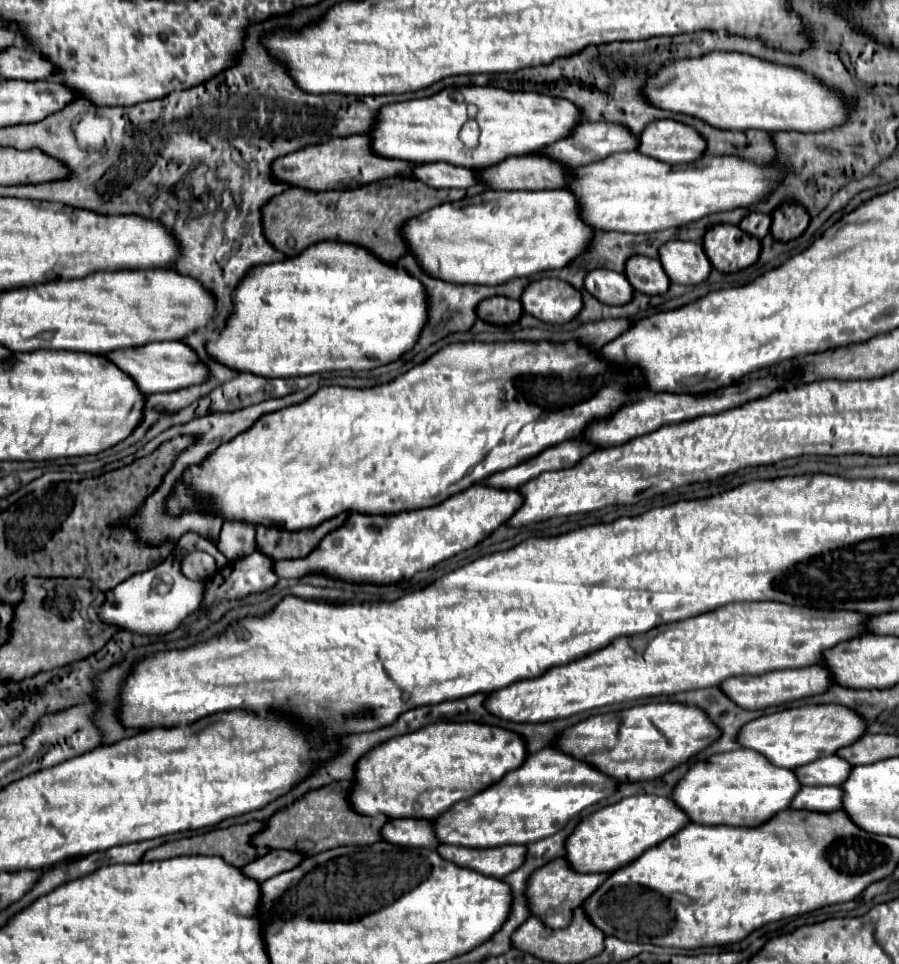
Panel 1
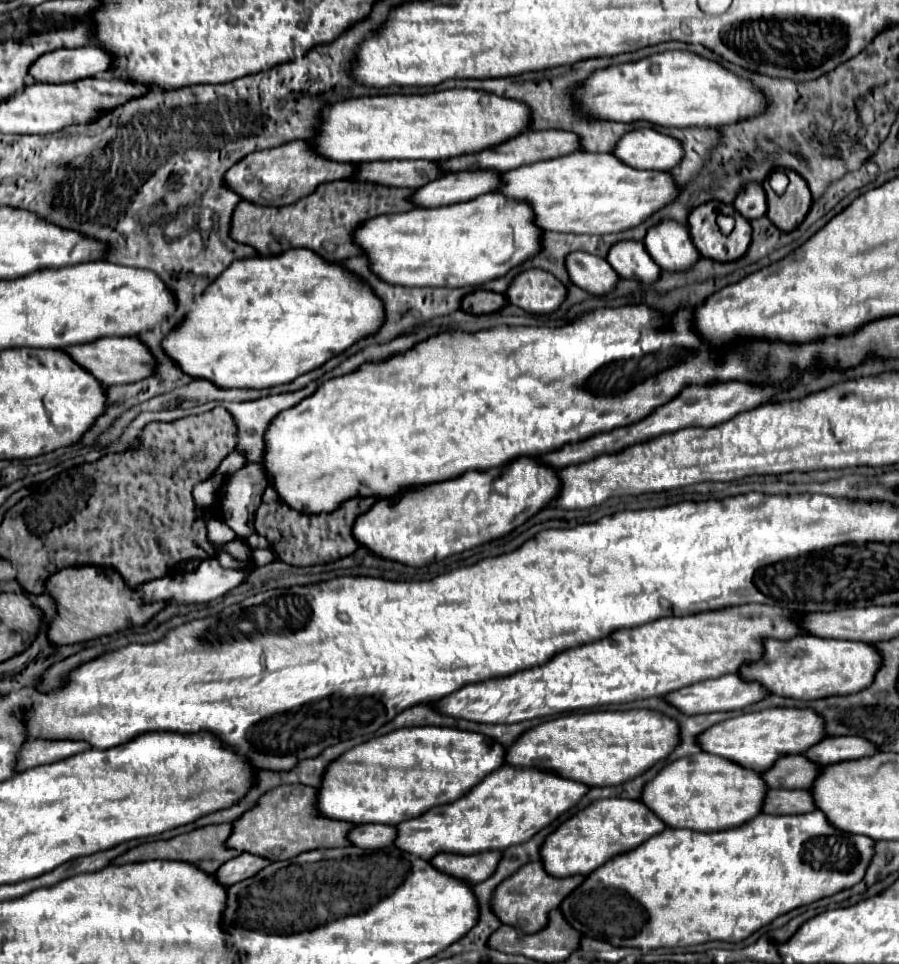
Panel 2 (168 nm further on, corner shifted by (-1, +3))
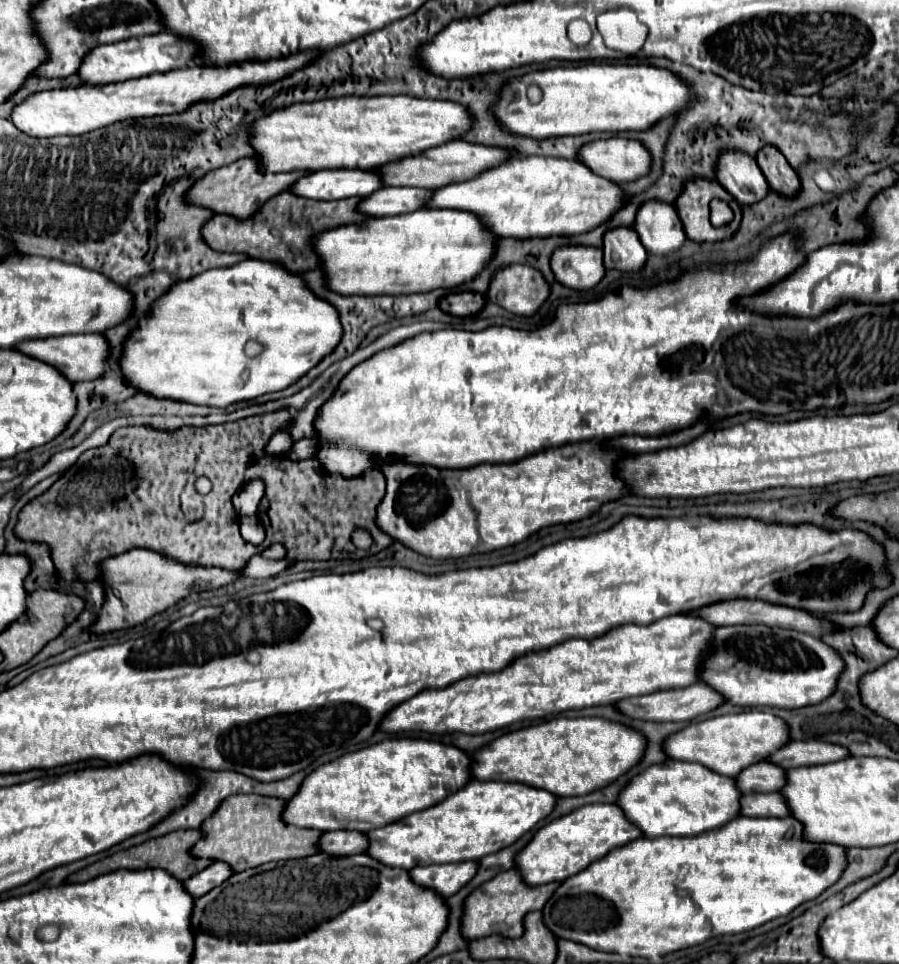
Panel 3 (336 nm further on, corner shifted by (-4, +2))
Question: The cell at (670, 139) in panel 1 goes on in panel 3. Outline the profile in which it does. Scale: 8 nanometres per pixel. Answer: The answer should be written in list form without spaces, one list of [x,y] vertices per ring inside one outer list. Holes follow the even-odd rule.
[[[627,137],[591,141],[581,147],[579,159],[601,177],[615,183],[629,183],[645,177],[653,165],[651,151],[641,141]]]

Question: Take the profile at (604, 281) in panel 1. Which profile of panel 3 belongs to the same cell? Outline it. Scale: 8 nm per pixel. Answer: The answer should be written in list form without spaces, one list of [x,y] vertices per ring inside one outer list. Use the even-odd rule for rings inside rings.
[[[581,245],[559,247],[551,255],[551,269],[565,287],[593,289],[605,277],[603,251]]]

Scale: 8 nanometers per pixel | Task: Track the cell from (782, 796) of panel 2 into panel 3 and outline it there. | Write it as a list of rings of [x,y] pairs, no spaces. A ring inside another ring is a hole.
[[[749,793],[741,799],[741,815],[747,817],[787,817],[791,813],[781,793]]]

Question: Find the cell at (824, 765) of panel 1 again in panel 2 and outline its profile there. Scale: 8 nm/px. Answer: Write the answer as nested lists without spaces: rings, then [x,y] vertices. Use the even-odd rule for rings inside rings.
[[[782,756],[774,766],[762,772],[762,780],[768,788],[788,788],[788,790],[808,790],[818,776],[820,768],[802,756]]]

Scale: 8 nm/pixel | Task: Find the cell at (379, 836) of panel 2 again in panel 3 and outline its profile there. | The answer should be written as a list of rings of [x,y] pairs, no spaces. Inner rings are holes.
[[[331,831],[321,837],[321,851],[329,855],[357,855],[365,853],[365,833],[357,831]]]

